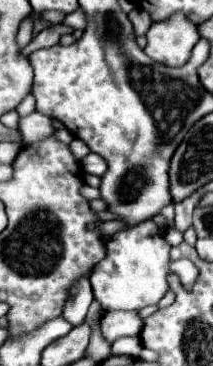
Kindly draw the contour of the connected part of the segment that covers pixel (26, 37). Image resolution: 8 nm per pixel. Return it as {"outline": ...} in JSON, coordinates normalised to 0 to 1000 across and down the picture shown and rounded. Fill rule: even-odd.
{"outline":[[[127,44],[108,60],[99,60],[99,71],[89,71],[89,93],[80,93],[80,120],[89,120],[89,131],[117,131],[146,109],[155,109],[155,44]]]}

